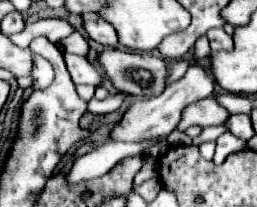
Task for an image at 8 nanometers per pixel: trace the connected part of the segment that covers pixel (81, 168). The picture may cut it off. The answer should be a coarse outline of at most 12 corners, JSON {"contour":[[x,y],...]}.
{"contour":[[109,128],[92,132],[95,149],[75,161],[71,183],[105,175],[119,159],[166,140],[111,141]]}

